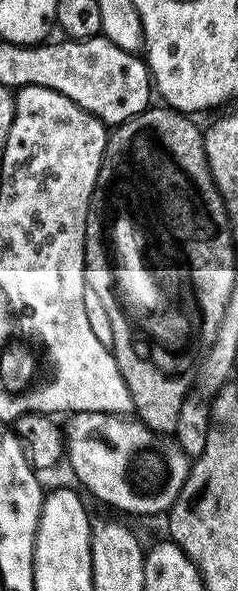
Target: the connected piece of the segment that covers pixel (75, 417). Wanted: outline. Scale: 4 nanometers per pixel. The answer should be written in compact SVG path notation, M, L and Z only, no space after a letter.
M75 412L64 424L64 456L70 460L74 476L99 500L130 516L158 516L170 511L181 487L190 474L191 457L180 450L178 441L161 432L153 432L137 418L113 416L110 412Z

